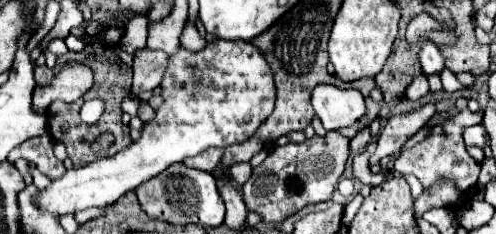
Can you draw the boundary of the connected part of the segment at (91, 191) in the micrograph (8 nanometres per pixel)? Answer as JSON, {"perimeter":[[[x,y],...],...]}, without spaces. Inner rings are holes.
{"perimeter":[[[215,39],[207,43],[207,47],[201,51],[189,51],[181,45],[179,51],[169,57],[167,71],[163,73],[159,87],[161,87],[163,103],[155,111],[155,117],[143,123],[141,137],[137,141],[133,141],[129,147],[115,153],[113,157],[97,159],[85,167],[79,167],[79,169],[73,167],[65,171],[59,179],[51,181],[47,189],[39,191],[33,203],[39,209],[59,215],[59,217],[77,213],[89,207],[113,205],[127,191],[137,189],[141,183],[153,179],[155,175],[159,175],[163,169],[167,169],[173,163],[179,163],[187,157],[195,157],[209,147],[225,149],[227,145],[247,141],[257,131],[257,127],[271,115],[271,111],[275,109],[275,97],[277,97],[273,71],[271,67],[267,67],[263,53],[251,41],[241,41],[241,39],[235,39],[235,41]]]}

